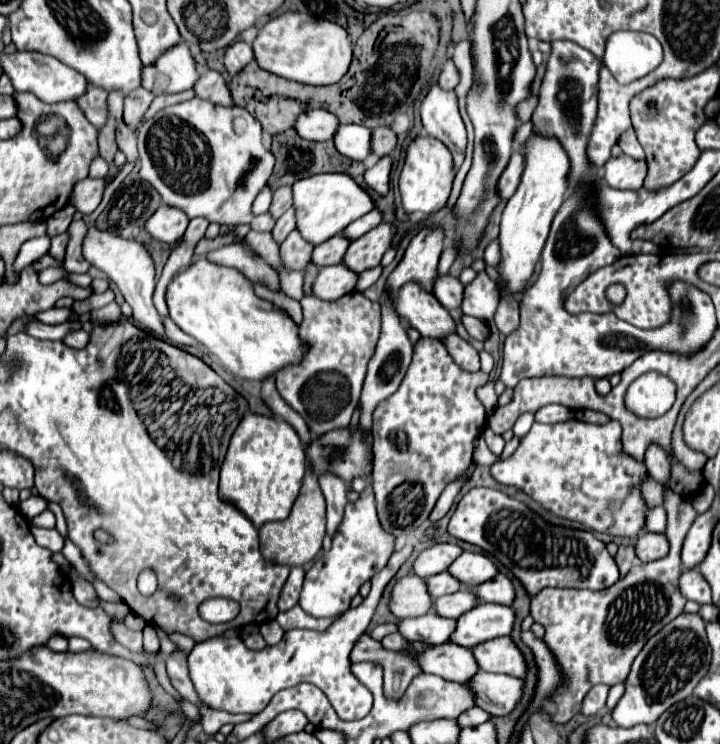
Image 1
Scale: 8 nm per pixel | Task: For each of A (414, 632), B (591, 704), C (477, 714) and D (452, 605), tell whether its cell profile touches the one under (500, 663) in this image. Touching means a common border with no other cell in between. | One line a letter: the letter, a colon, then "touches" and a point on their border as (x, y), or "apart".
A: apart
B: apart
C: apart
D: apart

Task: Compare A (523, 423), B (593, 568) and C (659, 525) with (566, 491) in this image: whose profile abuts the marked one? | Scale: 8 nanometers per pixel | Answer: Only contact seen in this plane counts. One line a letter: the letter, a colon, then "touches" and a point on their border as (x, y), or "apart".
A: touches (528, 431)
B: touches (591, 530)
C: touches (643, 519)

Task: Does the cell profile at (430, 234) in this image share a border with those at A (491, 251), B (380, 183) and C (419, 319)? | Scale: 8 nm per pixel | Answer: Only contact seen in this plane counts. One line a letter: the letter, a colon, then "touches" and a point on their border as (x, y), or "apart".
A: apart
B: apart
C: touches (415, 282)

